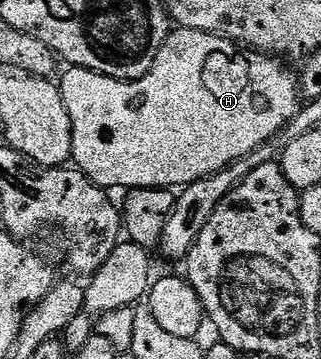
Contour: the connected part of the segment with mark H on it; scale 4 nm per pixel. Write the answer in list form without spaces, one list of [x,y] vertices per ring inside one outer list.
[[[178,27],[160,45],[152,69],[139,79],[113,79],[67,66],[58,88],[72,121],[73,166],[103,189],[181,189],[215,175],[276,137],[298,111],[300,79],[282,63],[281,58],[252,51],[222,35]]]

